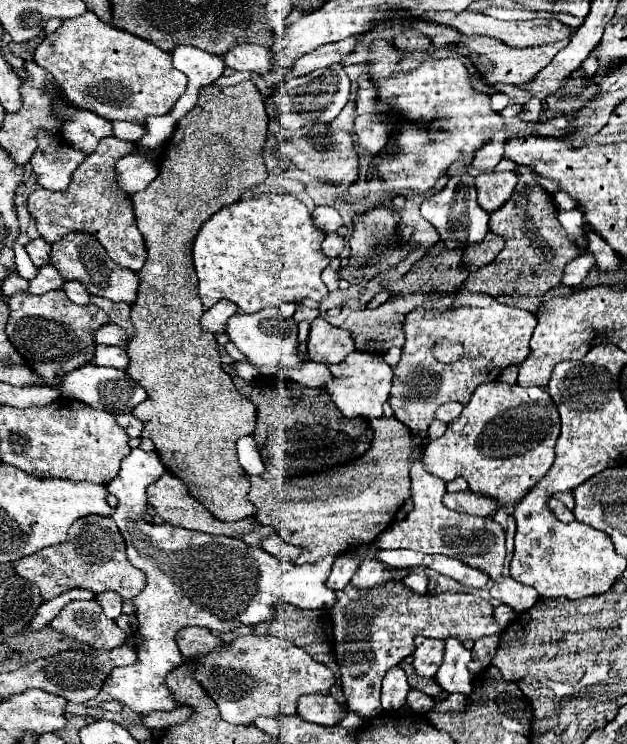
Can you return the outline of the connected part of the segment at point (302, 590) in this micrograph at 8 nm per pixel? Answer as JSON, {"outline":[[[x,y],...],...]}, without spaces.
{"outline":[[[132,449],[132,453],[122,461],[116,479],[106,485],[106,491],[118,499],[112,519],[126,541],[126,555],[148,579],[144,591],[134,599],[138,633],[144,635],[144,645],[136,651],[138,661],[130,667],[116,667],[110,675],[112,697],[140,715],[150,711],[172,711],[178,707],[178,701],[164,685],[164,677],[182,663],[176,645],[176,633],[182,627],[198,625],[226,633],[240,625],[256,625],[272,619],[274,603],[290,603],[310,610],[331,610],[336,603],[334,591],[326,587],[334,563],[332,555],[318,563],[298,567],[280,561],[264,549],[248,547],[236,537],[208,535],[170,527],[166,523],[146,523],[142,519],[148,506],[146,489],[165,472],[165,465],[156,453]]]}

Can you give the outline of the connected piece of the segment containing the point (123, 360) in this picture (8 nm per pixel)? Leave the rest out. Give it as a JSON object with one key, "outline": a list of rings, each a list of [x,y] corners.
{"outline":[[[96,345],[96,347],[94,347],[94,365],[126,369],[126,367],[128,367],[128,355],[126,355],[124,347]]]}

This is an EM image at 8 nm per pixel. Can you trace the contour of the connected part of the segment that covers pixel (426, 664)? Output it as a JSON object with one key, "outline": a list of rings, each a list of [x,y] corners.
{"outline":[[[416,639],[416,651],[414,651],[414,669],[418,675],[434,677],[438,667],[442,665],[444,657],[444,641],[440,639]]]}

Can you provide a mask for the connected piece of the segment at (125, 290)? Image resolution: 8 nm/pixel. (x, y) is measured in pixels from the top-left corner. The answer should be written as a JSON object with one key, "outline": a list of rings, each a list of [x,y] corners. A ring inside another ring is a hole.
{"outline":[[[70,233],[58,243],[54,243],[50,251],[50,265],[56,267],[56,271],[60,271],[60,275],[64,275],[66,281],[80,281],[90,295],[100,295],[114,303],[124,301],[128,305],[136,301],[140,285],[138,273],[114,263],[104,251],[104,247],[88,233]]]}

